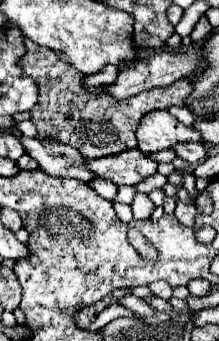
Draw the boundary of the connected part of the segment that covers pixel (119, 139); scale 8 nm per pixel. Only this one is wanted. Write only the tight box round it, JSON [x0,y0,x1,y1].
[21,40,191,160]

